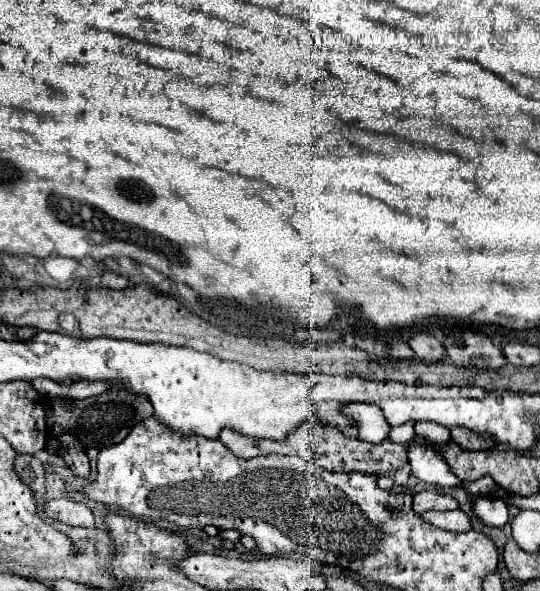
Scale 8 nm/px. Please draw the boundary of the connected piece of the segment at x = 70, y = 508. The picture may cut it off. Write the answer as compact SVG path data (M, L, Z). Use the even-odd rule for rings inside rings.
M52 499L44 505L44 513L54 521L62 521L72 527L94 527L92 511L84 503L72 499Z

